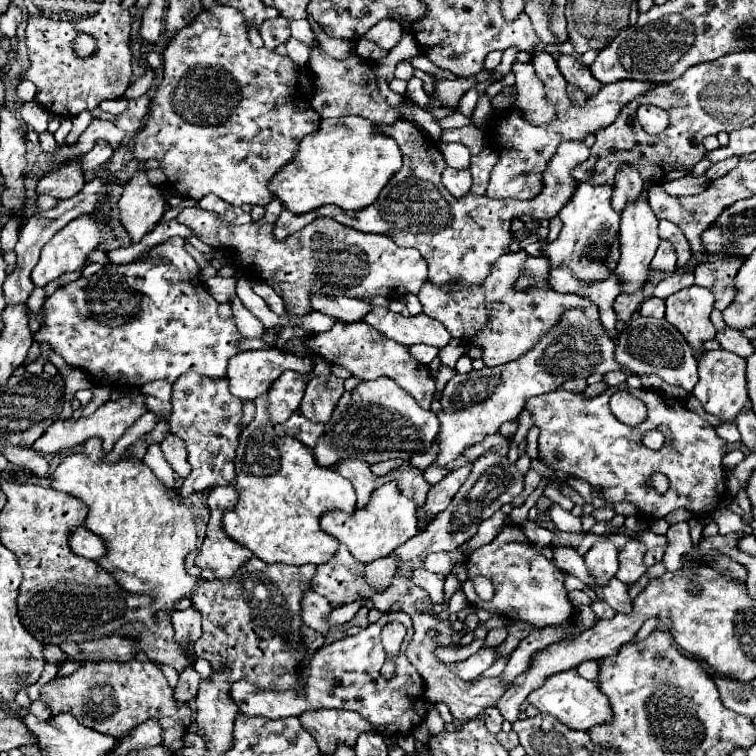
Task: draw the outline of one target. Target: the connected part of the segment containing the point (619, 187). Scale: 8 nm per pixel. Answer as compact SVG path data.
M624 163L616 173L614 193L612 193L612 207L616 211L622 211L626 201L636 199L642 189L644 189L642 187L642 177L638 175L638 169L630 167L630 163Z

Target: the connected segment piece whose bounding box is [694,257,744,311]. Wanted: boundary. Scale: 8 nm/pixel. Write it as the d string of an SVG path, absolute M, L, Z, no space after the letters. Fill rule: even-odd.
M730 257L730 259L720 259L714 263L700 263L694 269L696 275L696 285L710 287L716 297L716 309L724 311L732 299L734 299L734 275L742 267L740 257Z

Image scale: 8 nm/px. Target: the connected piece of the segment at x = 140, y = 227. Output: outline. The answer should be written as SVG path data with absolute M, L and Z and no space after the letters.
M136 169L132 179L124 183L118 207L120 221L130 233L132 243L138 243L148 231L156 227L164 215L164 197L160 189L150 183L146 169Z

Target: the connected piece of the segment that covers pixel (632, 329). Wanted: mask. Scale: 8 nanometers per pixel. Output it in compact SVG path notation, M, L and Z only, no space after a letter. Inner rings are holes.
M634 315L626 329L620 333L616 341L616 353L614 359L634 375L658 375L662 381L670 385L684 387L688 393L692 393L694 385L698 383L698 371L696 371L696 357L692 349L688 347L684 335L666 319L654 319L654 317L642 317Z

